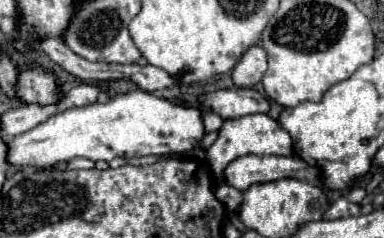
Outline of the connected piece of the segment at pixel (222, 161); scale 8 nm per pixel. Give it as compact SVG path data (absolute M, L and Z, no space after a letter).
M251 114L245 118L233 118L233 120L225 120L221 130L219 130L219 138L207 148L207 162L215 174L217 180L225 180L225 168L247 154L257 154L257 156L295 156L299 154L293 146L293 140L289 136L289 132L269 114Z

